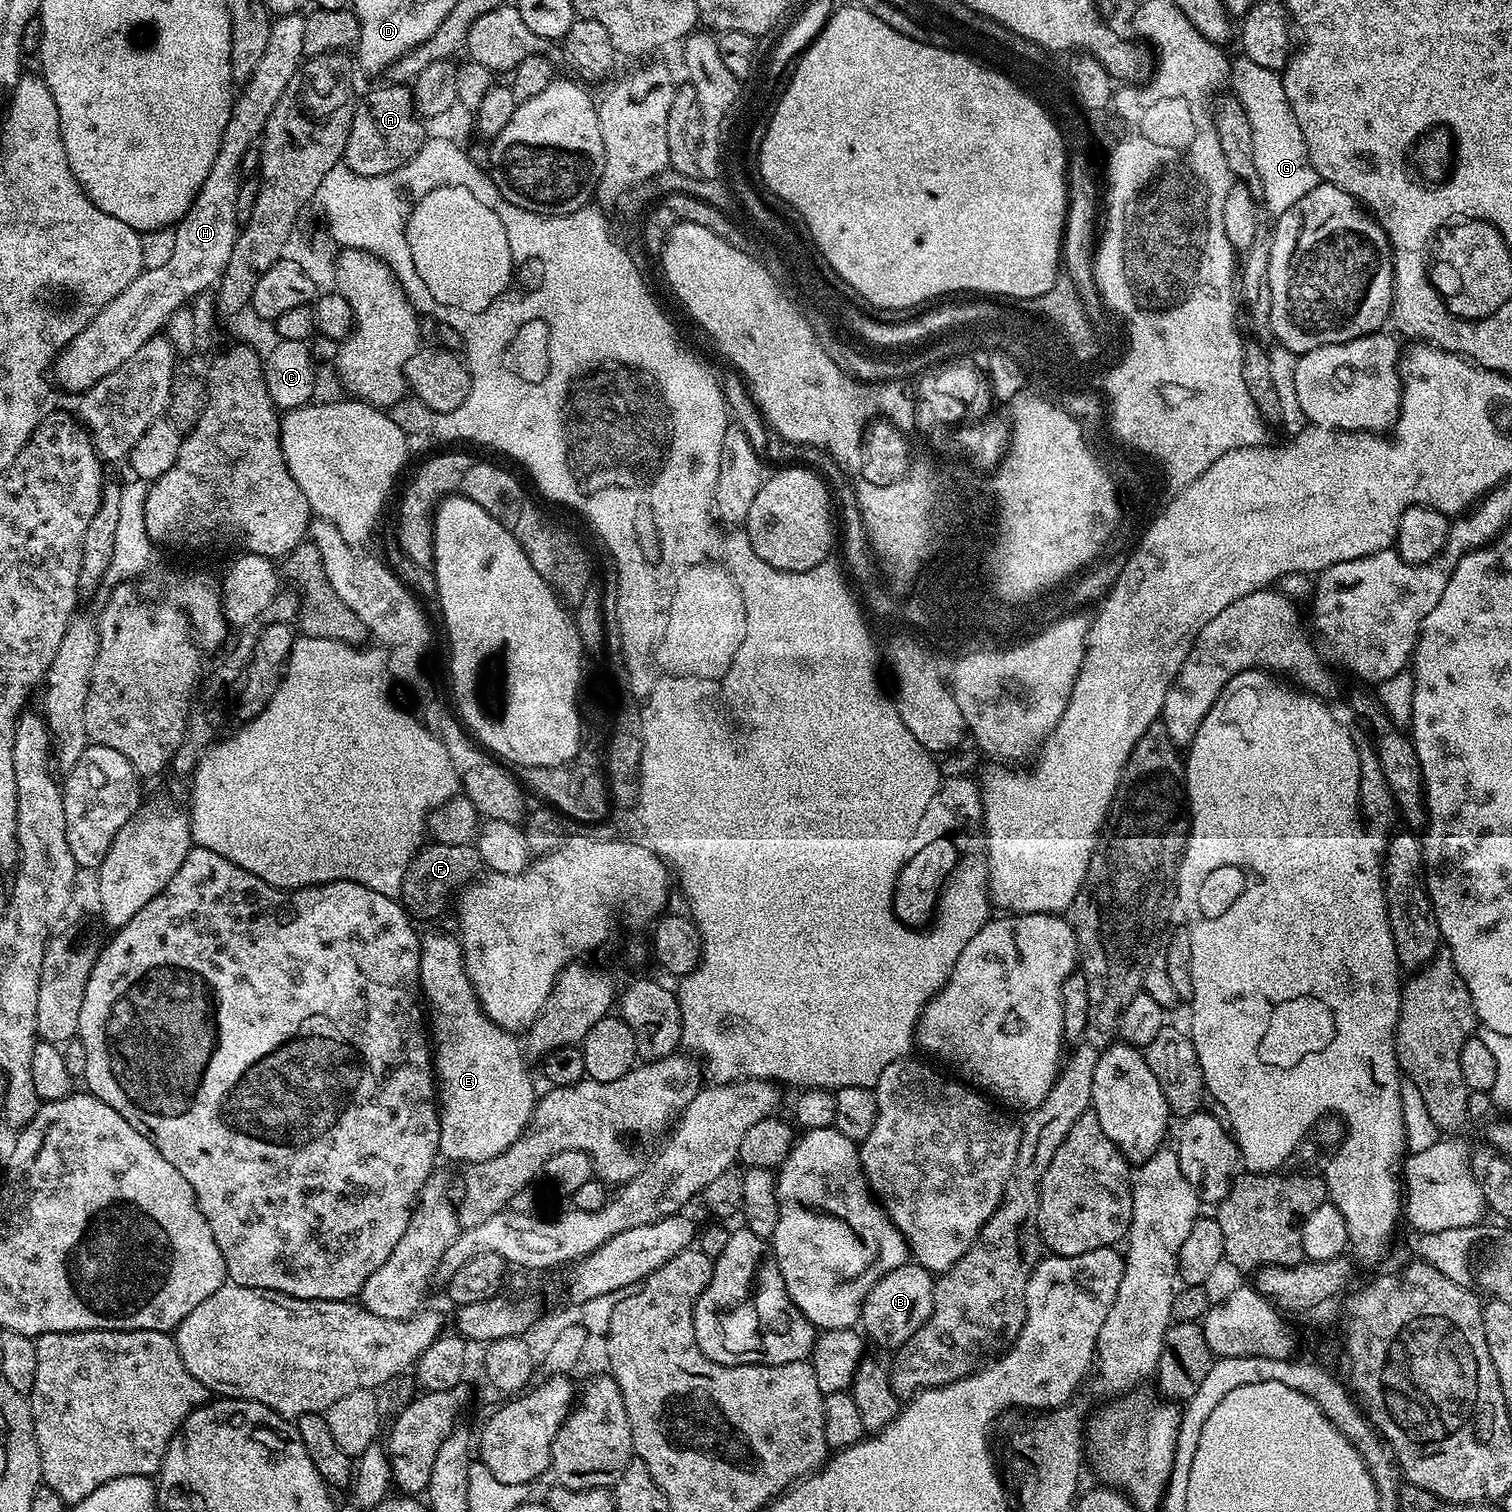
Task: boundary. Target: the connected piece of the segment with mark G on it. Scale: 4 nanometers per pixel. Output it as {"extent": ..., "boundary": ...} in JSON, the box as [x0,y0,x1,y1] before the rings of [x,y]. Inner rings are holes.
{"extent":[1228,54,1318,217],"boundary":[[[1240,54],[1237,60],[1231,61],[1228,80],[1242,110],[1246,110],[1246,118],[1250,118],[1254,166],[1258,170],[1258,178],[1262,178],[1263,207],[1268,207],[1273,217],[1281,216],[1294,206],[1294,202],[1298,202],[1298,198],[1306,198],[1306,194],[1310,194],[1318,183],[1306,138],[1302,138],[1302,126],[1298,126],[1294,110],[1290,110],[1290,98],[1286,98],[1284,77],[1280,72],[1266,70],[1266,66],[1258,66],[1258,62],[1250,62],[1250,58]]]}

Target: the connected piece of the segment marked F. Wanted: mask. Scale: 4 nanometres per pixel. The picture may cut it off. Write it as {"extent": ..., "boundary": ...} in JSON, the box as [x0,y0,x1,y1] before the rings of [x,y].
{"extent":[399,842,482,920],"boundary":[[[428,842],[421,847],[413,860],[406,866],[404,881],[400,887],[399,899],[409,916],[420,920],[432,920],[444,911],[449,911],[448,896],[468,887],[482,872],[480,852],[471,843],[464,845],[444,845]]]}

